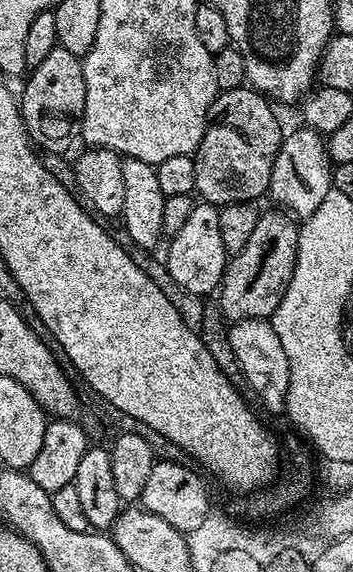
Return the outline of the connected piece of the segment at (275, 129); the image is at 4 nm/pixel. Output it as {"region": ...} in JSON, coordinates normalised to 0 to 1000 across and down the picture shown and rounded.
{"region":[[[714,150],[618,159],[592,189],[581,233],[547,273],[552,336],[578,355],[623,360],[728,353],[759,337],[768,290],[779,290],[802,243],[796,217],[771,187],[776,184]]]}

